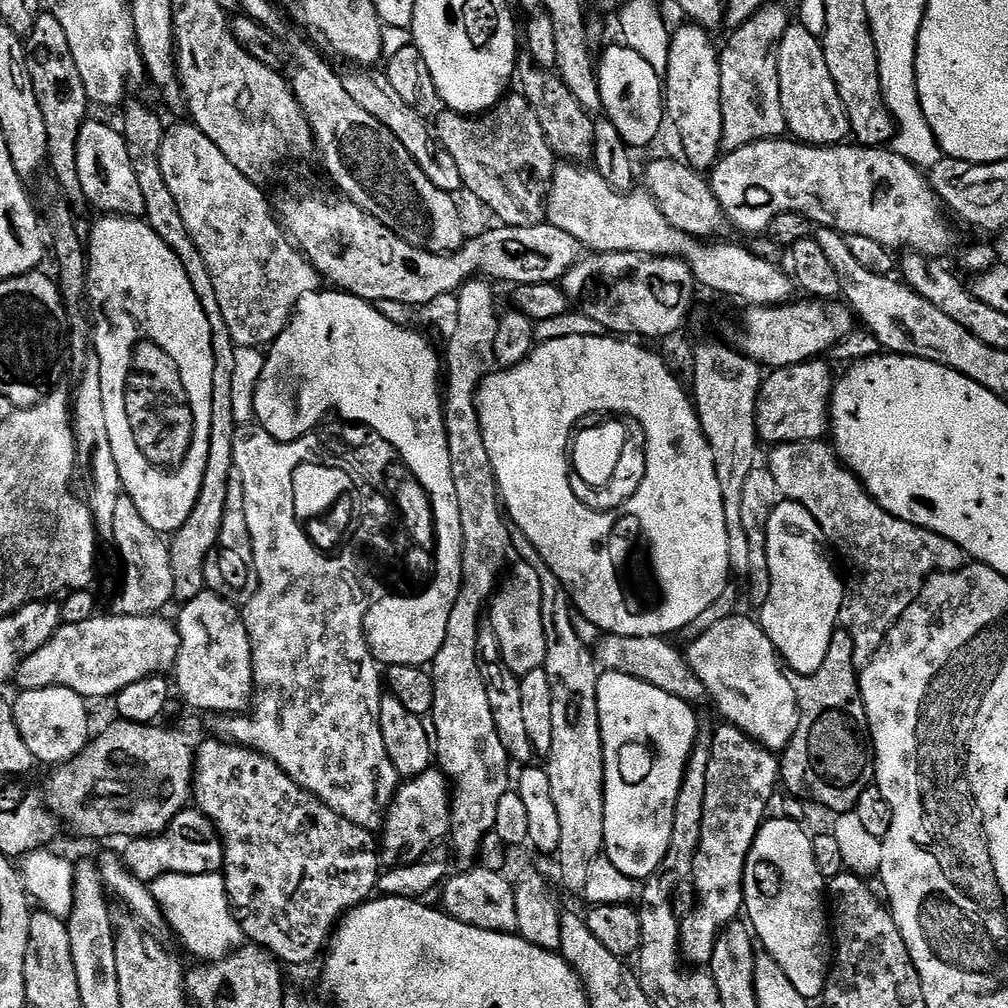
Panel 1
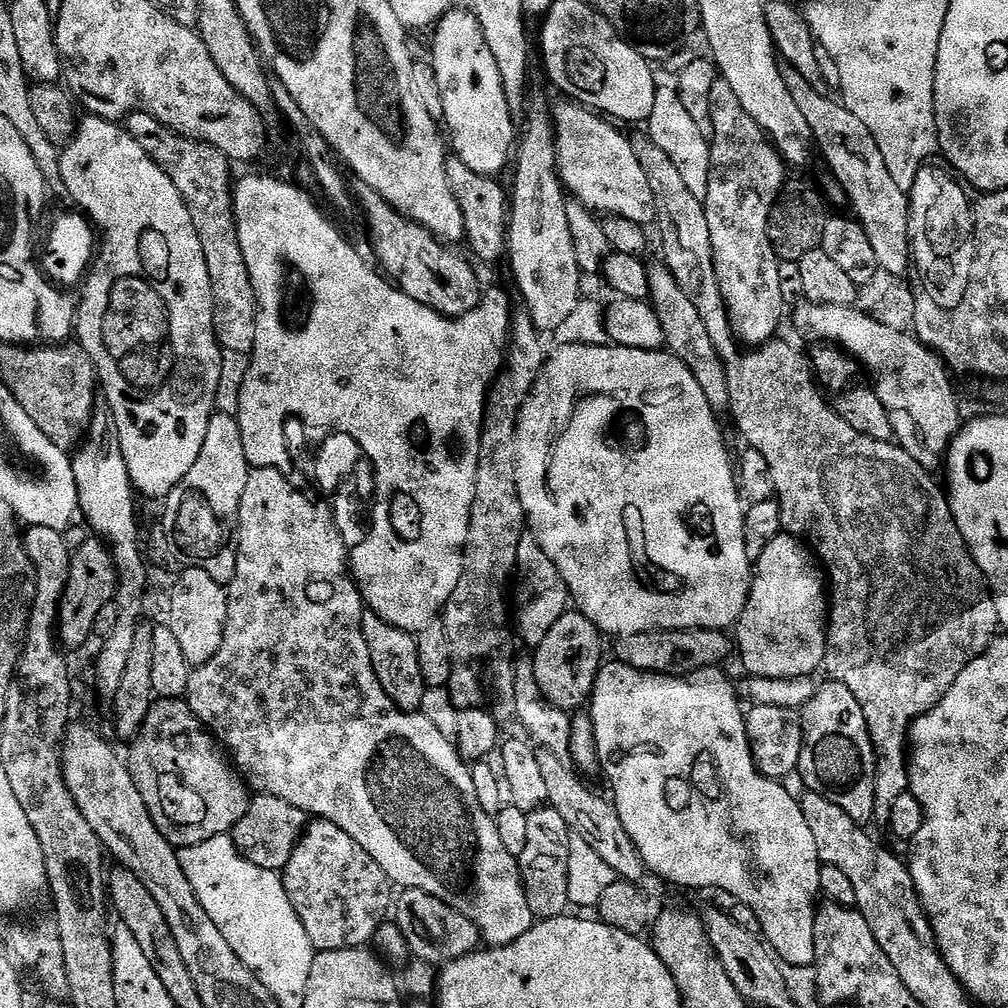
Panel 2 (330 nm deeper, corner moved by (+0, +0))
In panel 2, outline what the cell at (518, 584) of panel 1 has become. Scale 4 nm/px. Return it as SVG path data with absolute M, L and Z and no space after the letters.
M531 530L525 531L522 542L518 542L514 584L517 584L516 604L514 600L514 628L519 639L521 636L529 644L529 649L535 650L542 642L542 638L550 634L554 622L558 622L558 618L562 618L562 614L569 611L570 597L562 574L558 574L558 566L550 562L550 554L542 550L538 538Z

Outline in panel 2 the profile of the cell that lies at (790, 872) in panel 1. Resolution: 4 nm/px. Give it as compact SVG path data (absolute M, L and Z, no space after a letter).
M619 662L601 663L600 672L592 687L590 715L594 726L594 738L598 746L600 768L612 787L611 799L614 801L618 814L622 818L622 826L626 826L626 834L638 848L642 862L654 877L661 876L680 888L717 888L725 892L738 904L750 906L761 924L761 933L768 948L779 959L788 964L808 967L816 963L816 947L814 946L814 918L820 896L820 855L818 846L814 846L814 834L810 826L806 826L806 818L800 809L800 801L791 796L781 781L771 780L756 768L752 757L752 743L746 734L746 712L738 695L735 683L728 681L728 676L719 667L704 668L701 672L693 672L691 676L660 676L657 672L640 672L629 664Z

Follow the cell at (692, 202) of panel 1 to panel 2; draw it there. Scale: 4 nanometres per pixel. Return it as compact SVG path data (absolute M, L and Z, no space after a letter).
M564 102L561 108L555 109L556 166L560 174L560 182L575 199L597 214L621 216L630 218L630 222L651 225L656 218L656 199L650 190L646 170L642 170L642 162L638 162L638 154L632 149L632 140L624 137L614 127L616 126L603 115L575 102Z

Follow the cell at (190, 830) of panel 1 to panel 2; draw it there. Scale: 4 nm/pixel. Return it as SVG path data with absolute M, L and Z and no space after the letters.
M256 794L249 799L246 814L242 814L240 821L232 827L230 835L234 846L247 860L254 862L254 866L283 873L309 820L307 812L298 810L298 806L290 806L290 802L282 802L282 798Z

